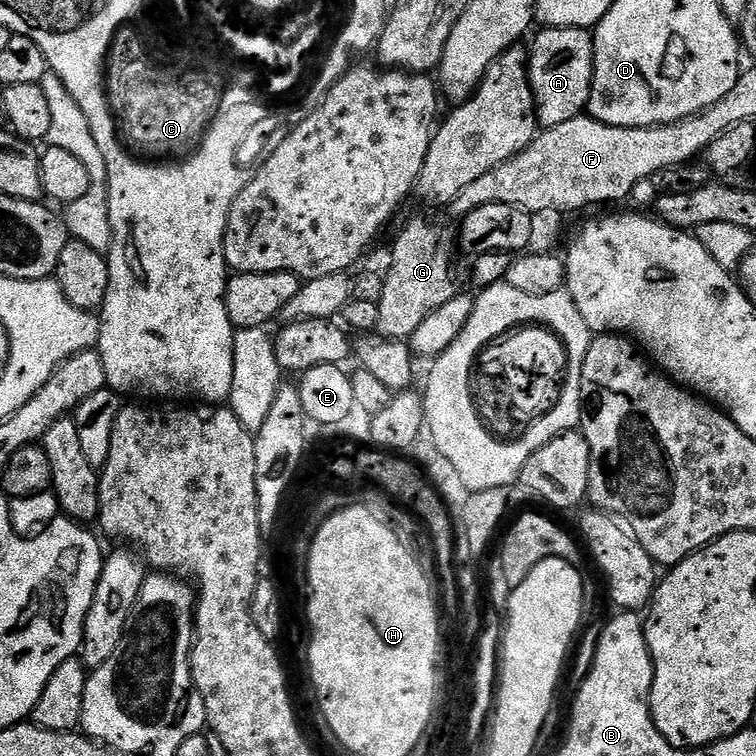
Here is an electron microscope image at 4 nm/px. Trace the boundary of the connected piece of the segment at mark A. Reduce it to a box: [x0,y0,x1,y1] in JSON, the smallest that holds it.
[526,27,592,129]

